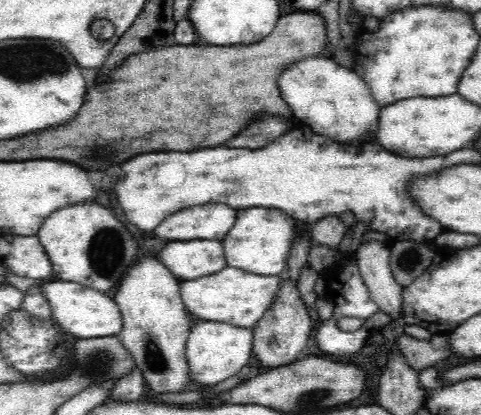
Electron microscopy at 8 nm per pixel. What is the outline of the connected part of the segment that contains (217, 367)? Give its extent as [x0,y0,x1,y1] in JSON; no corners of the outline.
[186,322,254,386]

